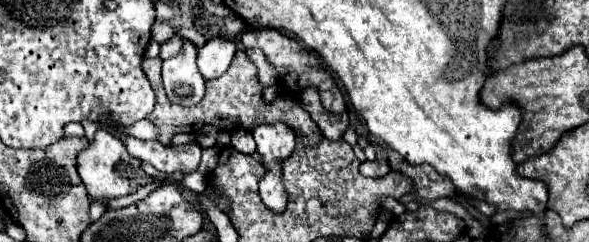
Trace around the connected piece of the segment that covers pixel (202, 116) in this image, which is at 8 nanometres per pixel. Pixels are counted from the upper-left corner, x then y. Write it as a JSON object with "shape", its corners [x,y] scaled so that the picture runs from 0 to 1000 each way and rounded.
{"shape":[[[404,211],[397,227],[394,269],[387,277],[387,293],[377,318],[350,335],[350,393],[329,442],[309,442],[309,434],[289,426],[289,409],[282,401],[278,360],[275,360],[275,244],[272,236],[244,236],[241,285],[244,285],[261,384],[265,384],[265,442],[251,475],[251,492],[261,517],[268,517],[268,533],[272,533],[272,574],[268,583],[275,599],[289,599],[289,566],[295,550],[333,558],[343,517],[363,517],[367,533],[377,533],[377,541],[394,541],[394,533],[428,541],[441,508],[465,508],[465,500],[482,500],[499,541],[509,541],[516,607],[533,607],[547,574],[543,533],[537,525],[530,483],[503,417],[496,417],[489,401],[472,401],[458,434],[445,426],[445,351],[438,343],[435,277],[428,269],[428,252],[418,236],[414,211]]]}

